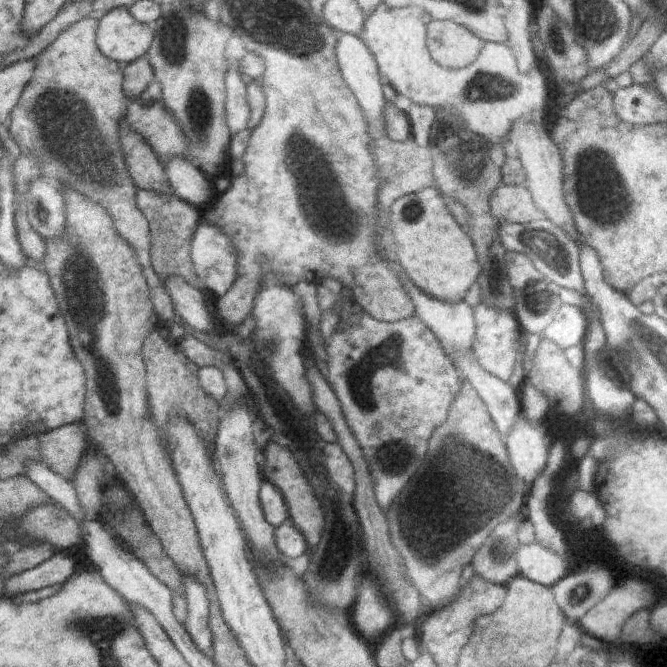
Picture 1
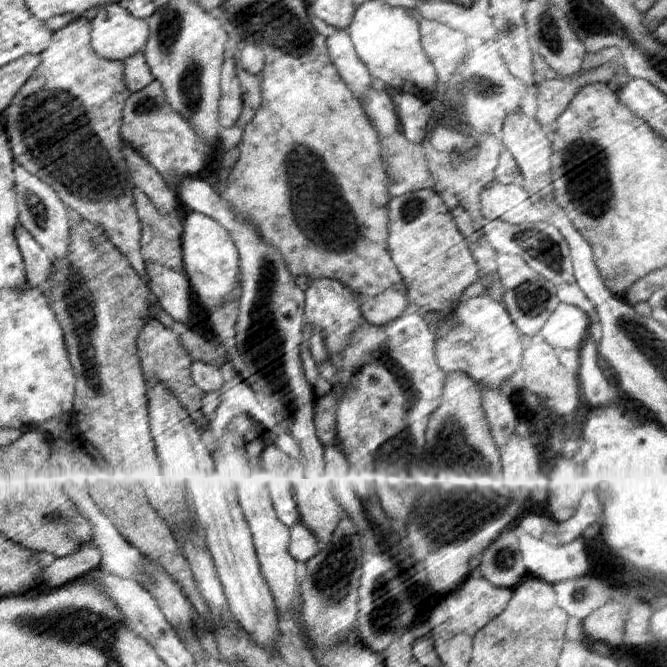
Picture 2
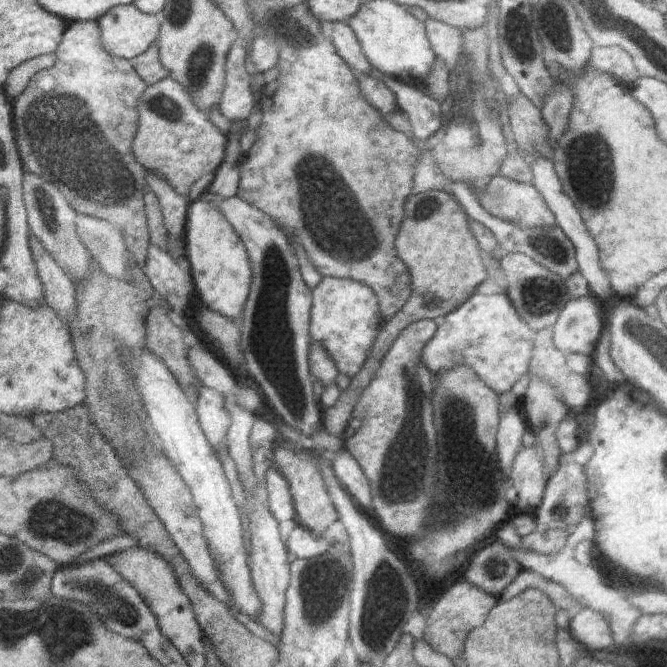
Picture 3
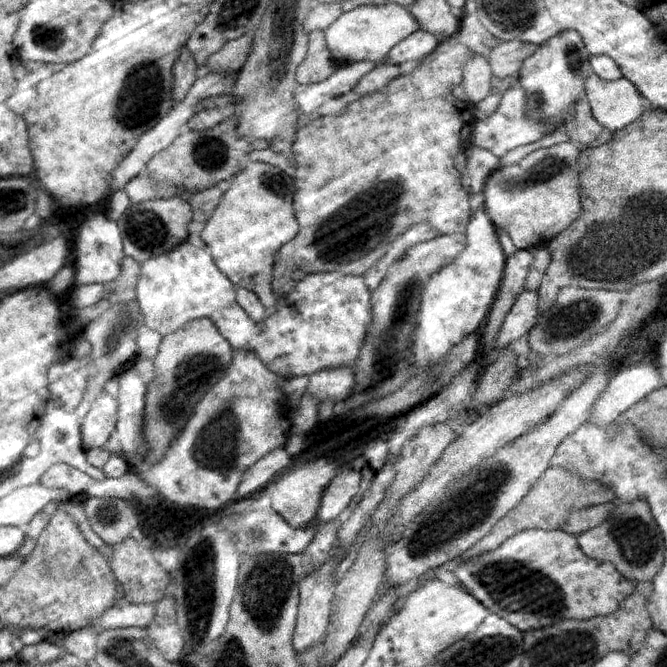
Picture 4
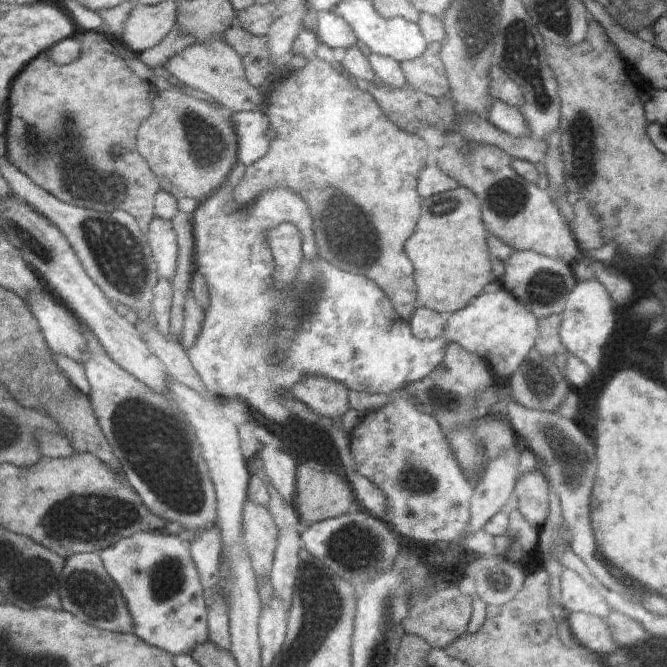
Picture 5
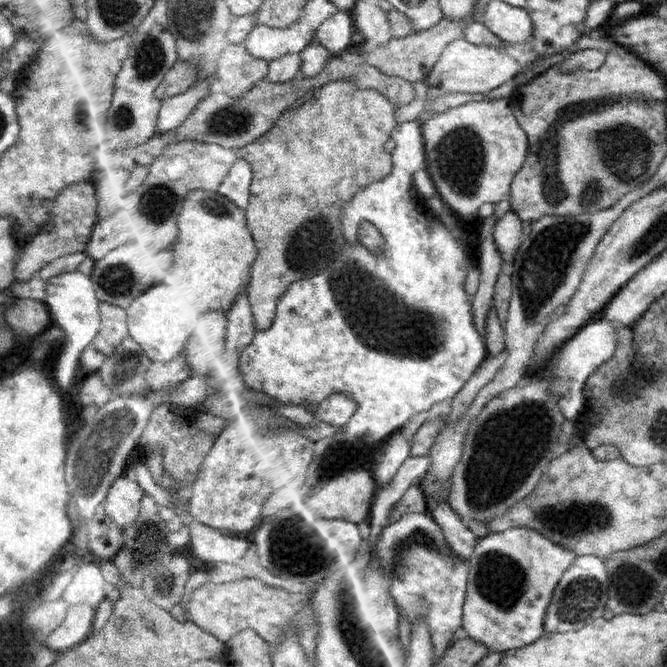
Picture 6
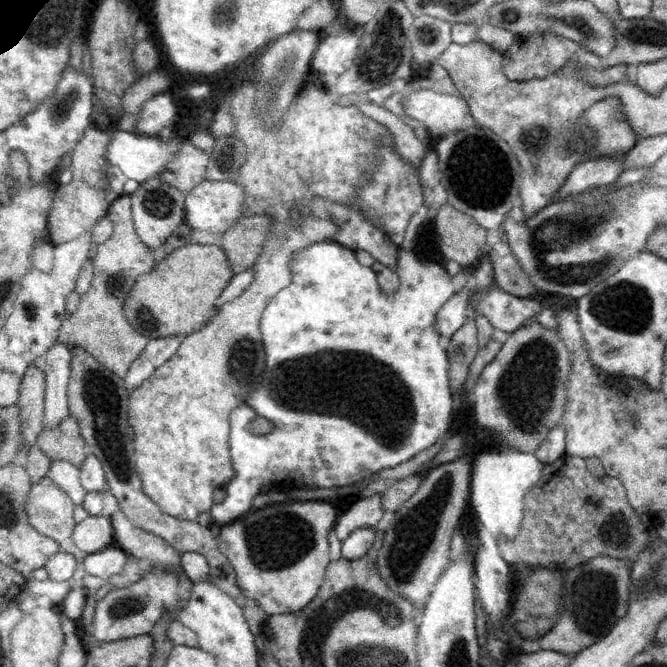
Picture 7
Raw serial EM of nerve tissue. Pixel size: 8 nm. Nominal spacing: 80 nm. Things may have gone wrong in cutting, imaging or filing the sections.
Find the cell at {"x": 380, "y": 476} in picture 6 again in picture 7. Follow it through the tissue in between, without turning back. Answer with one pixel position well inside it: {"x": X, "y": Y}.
{"x": 449, "y": 318}

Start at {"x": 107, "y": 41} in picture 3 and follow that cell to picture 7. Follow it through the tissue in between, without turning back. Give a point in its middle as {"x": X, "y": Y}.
{"x": 191, "y": 664}

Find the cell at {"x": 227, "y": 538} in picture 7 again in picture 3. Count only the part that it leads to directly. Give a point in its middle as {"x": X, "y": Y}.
{"x": 174, "y": 139}

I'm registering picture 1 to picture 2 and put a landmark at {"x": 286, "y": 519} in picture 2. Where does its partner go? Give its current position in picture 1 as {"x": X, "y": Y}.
{"x": 279, "y": 519}

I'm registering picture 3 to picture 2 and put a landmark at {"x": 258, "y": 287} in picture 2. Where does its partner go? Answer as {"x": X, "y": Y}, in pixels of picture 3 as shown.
{"x": 265, "y": 287}

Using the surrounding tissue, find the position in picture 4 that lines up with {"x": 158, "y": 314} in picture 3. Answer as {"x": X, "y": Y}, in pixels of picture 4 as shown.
{"x": 506, "y": 367}

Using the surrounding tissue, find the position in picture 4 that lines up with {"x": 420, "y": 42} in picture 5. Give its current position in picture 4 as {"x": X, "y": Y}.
{"x": 337, "y": 29}

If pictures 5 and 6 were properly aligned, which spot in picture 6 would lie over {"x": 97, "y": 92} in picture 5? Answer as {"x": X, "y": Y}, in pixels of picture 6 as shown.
{"x": 571, "y": 97}

